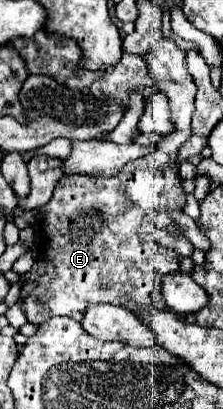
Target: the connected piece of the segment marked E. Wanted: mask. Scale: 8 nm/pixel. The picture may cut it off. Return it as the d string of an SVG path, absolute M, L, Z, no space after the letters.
M162 35L162 39L148 49L144 59L152 75L158 79L160 89L170 99L176 133L172 133L170 137L162 137L162 141L154 147L154 151L148 157L130 161L114 177L92 177L92 175L60 177L60 181L54 187L54 195L50 203L40 207L42 211L46 211L46 217L40 223L40 255L34 267L26 273L26 283L22 285L22 293L20 293L20 305L30 323L44 323L56 315L82 321L82 313L86 311L86 305L90 303L124 305L124 295L128 295L132 301L140 303L146 309L166 307L162 301L160 283L166 273L180 271L178 253L164 249L162 245L156 243L156 239L152 237L152 229L154 229L152 219L162 211L170 213L174 209L182 209L184 205L186 193L180 187L180 175L174 173L170 165L174 165L178 145L182 145L182 141L186 141L186 137L190 135L190 117L194 111L196 85L190 73L186 73L184 51L176 45L174 39Z

